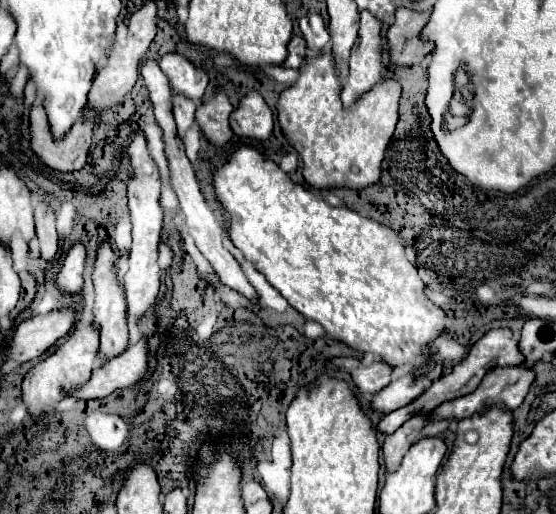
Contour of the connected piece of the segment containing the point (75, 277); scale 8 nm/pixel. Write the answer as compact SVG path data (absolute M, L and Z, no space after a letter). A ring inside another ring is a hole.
M81 243L73 245L65 257L61 271L57 273L57 285L65 293L79 293L83 287L83 261L85 261L85 247Z

